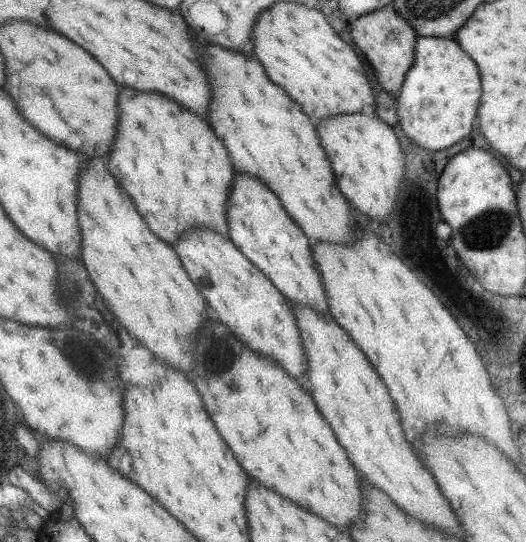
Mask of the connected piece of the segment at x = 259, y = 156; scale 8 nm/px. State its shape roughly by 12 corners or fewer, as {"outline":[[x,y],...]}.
{"outline":[[205,44],[209,126],[307,238],[353,242],[314,122]]}

